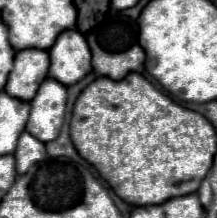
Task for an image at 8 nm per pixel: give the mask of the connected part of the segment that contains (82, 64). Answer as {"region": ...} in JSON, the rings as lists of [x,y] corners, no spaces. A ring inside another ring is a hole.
{"region":[[[68,29],[60,33],[50,53],[50,77],[60,81],[62,85],[78,83],[92,67],[90,67],[90,49],[84,35],[76,29]]]}

